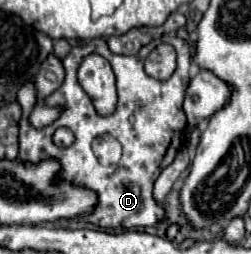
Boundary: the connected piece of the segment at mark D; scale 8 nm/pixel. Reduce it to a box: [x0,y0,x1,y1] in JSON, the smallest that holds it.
[17,34,191,230]

